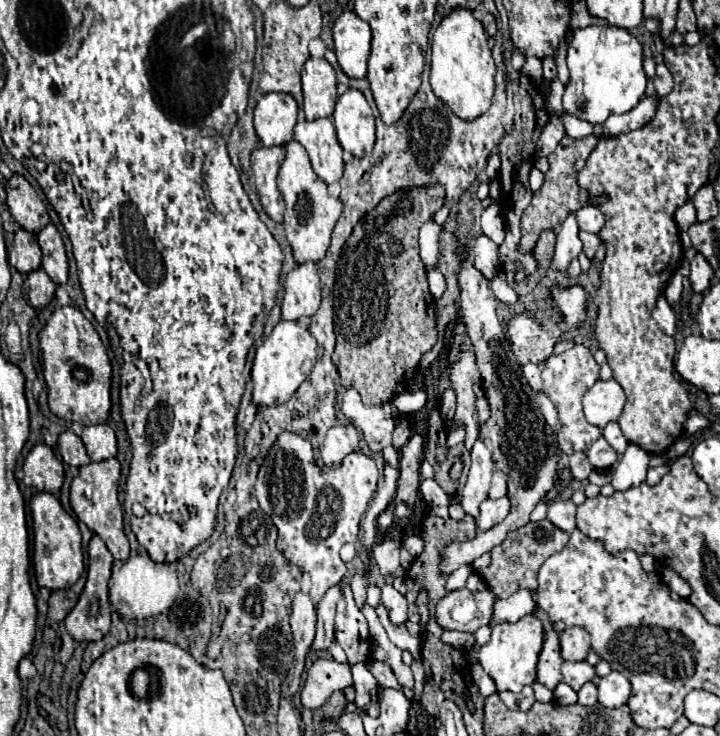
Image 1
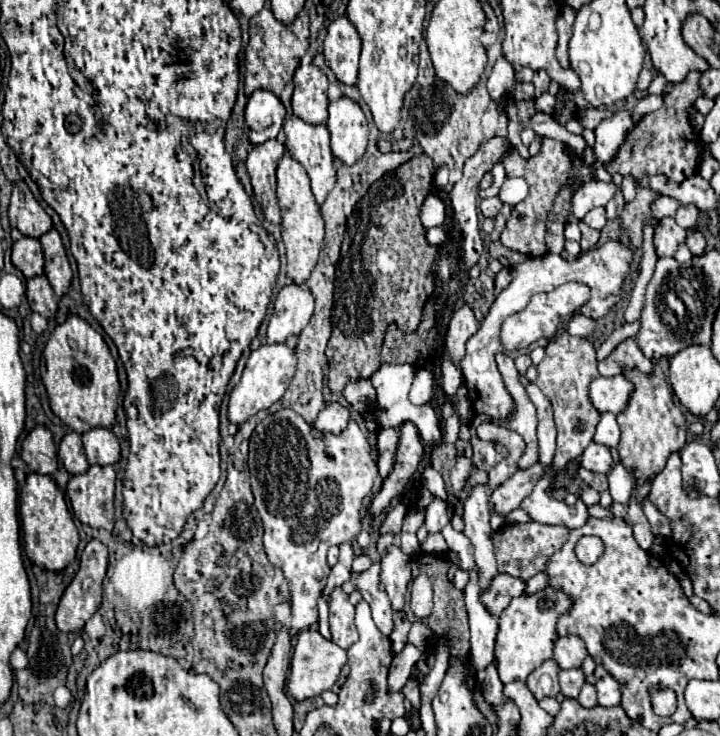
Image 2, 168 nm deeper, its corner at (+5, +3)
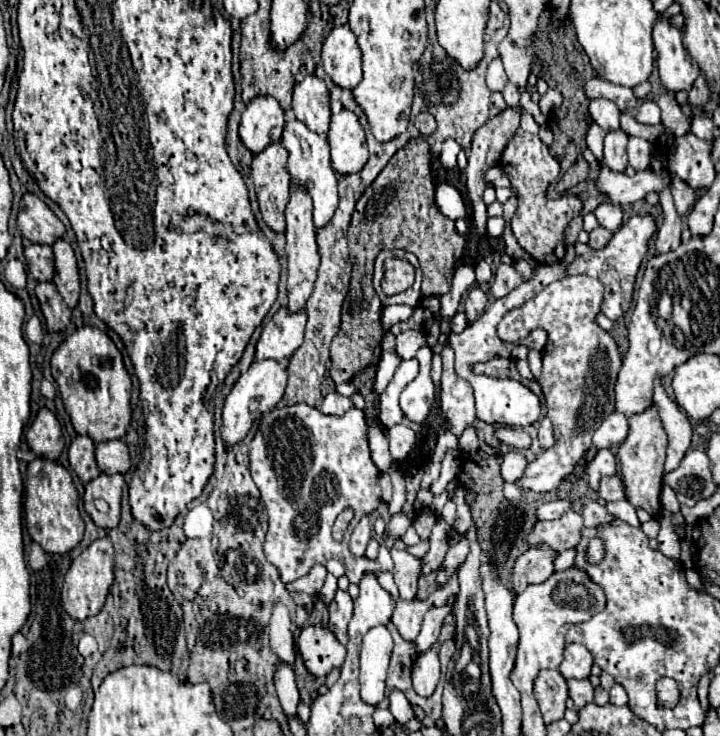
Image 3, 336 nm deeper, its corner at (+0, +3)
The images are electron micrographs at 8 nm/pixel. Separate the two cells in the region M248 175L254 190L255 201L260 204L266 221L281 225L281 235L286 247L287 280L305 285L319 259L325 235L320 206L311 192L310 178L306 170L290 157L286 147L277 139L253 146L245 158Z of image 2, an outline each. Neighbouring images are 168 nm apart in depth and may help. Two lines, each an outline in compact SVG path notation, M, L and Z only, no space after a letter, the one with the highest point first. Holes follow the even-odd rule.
M277 139L253 146L247 153L245 164L254 190L255 201L260 204L266 221L281 225L281 211L277 201L277 168L286 147Z
M285 152L277 168L277 201L281 211L281 235L286 247L287 280L296 285L305 285L319 259L325 235L320 206L311 192L310 178L306 170Z

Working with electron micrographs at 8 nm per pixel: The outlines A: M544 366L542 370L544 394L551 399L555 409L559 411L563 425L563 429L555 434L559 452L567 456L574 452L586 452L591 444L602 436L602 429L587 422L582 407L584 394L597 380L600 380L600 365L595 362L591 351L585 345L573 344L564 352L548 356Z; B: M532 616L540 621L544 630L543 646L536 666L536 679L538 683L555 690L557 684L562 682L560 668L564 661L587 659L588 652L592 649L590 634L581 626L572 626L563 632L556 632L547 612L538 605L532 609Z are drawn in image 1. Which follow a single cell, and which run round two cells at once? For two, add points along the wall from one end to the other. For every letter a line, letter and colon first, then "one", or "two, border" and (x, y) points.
A: one
B: two, border (559, 633), (560, 653), (564, 660)

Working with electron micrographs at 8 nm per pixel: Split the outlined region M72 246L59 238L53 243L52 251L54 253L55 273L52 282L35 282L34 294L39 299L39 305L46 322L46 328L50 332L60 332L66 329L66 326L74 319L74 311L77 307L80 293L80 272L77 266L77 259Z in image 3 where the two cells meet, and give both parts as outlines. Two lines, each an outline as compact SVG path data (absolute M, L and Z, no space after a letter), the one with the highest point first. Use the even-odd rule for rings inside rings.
M59 238L53 243L55 273L52 283L67 306L75 311L80 293L80 272L75 252L71 247L64 238Z
M35 282L34 294L39 299L39 305L46 322L46 328L50 332L60 332L74 319L74 311L60 297L52 282Z

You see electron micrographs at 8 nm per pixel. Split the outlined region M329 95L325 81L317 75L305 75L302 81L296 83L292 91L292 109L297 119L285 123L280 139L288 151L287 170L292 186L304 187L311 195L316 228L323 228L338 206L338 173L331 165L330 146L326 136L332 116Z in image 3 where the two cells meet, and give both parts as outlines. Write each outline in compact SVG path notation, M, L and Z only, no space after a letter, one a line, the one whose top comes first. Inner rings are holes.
M309 74L294 85L292 109L296 118L318 135L327 135L330 128L331 107L329 89L323 79Z
M298 119L287 121L283 126L280 142L288 151L287 170L292 186L304 187L311 195L313 221L316 228L323 228L338 206L338 179L331 165L330 146L327 136L311 131Z

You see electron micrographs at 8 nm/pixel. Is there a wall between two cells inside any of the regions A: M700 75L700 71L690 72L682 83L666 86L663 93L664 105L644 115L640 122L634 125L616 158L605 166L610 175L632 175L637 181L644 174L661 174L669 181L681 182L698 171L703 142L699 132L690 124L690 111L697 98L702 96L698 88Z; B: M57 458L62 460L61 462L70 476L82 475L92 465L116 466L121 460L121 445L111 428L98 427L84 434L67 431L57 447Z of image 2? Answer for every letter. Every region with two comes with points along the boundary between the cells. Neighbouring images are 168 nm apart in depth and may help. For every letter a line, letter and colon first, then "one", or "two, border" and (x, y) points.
A: one
B: two, border (81, 434), (84, 453), (90, 465)

